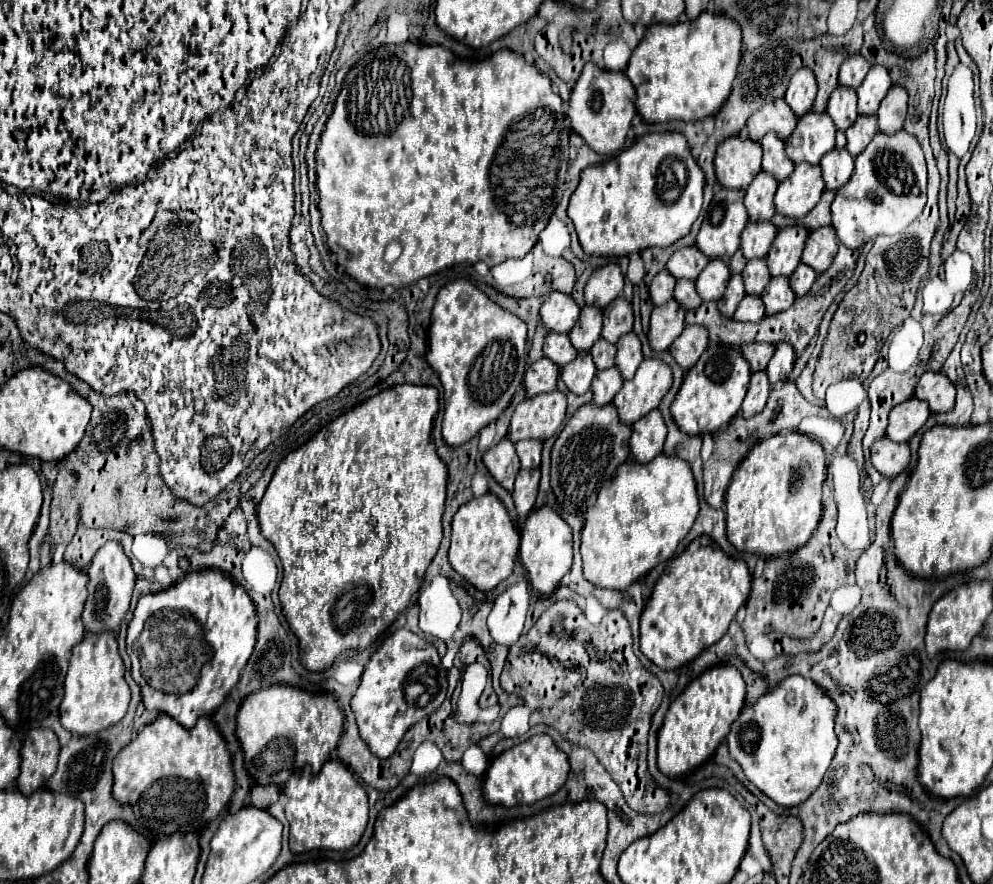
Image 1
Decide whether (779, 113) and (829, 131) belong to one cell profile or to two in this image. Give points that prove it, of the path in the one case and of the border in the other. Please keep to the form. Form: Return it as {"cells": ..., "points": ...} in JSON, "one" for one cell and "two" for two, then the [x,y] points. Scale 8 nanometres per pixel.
{"cells":"two","points":[[785,142],[786,139],[790,137],[790,135],[794,132],[794,129],[797,127],[798,118]]}

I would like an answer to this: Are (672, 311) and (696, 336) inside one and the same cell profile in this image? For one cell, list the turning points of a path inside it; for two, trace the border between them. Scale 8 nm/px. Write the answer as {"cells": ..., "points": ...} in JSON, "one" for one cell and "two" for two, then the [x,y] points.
{"cells":"two","points":[[669,350],[670,345],[684,330],[685,324]]}

